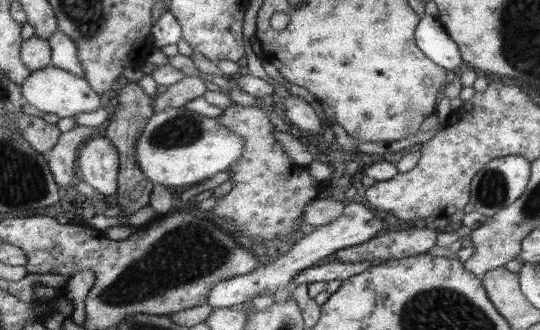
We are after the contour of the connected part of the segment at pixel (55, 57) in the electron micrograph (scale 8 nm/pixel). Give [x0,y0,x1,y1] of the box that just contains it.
[47,29,84,78]

